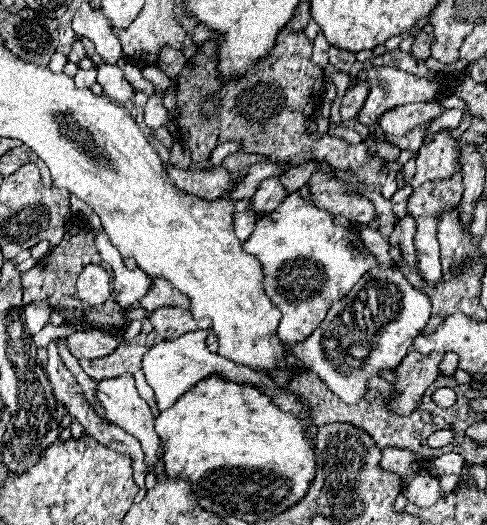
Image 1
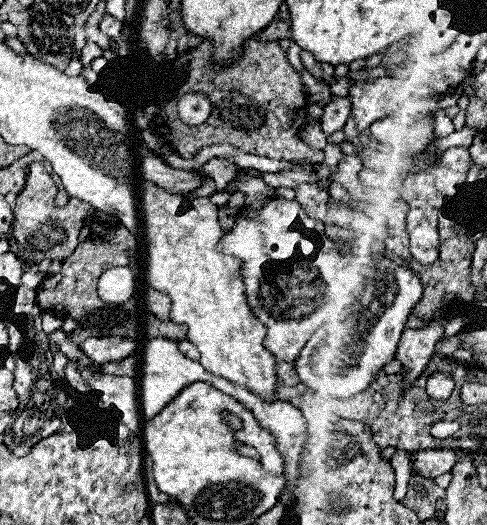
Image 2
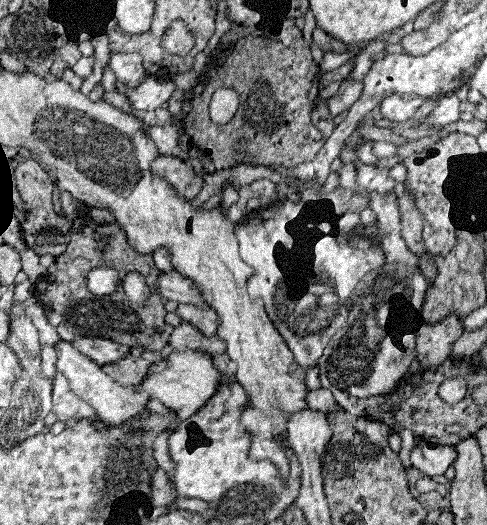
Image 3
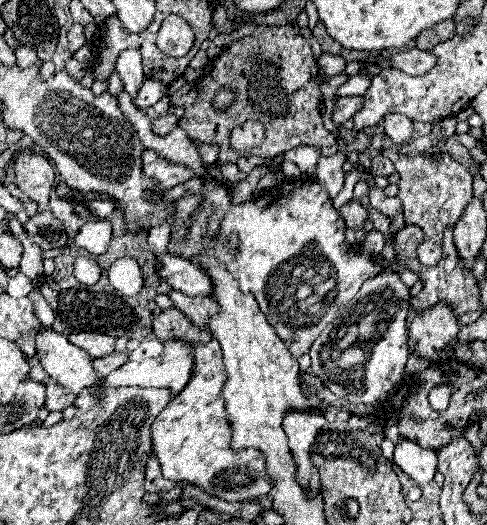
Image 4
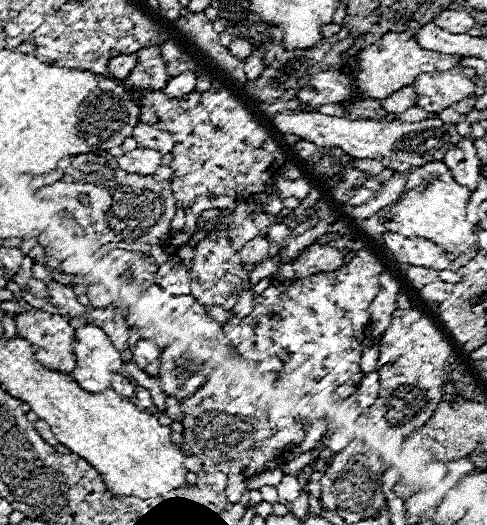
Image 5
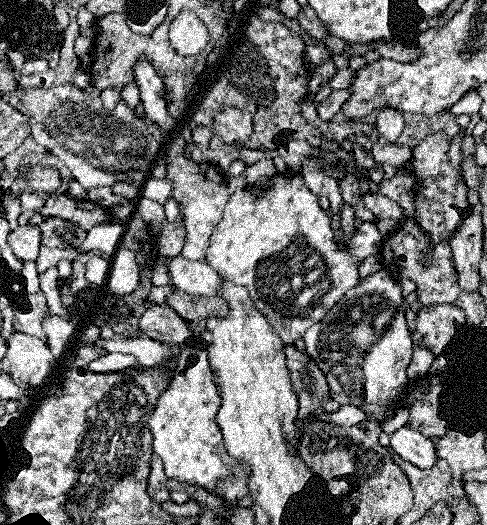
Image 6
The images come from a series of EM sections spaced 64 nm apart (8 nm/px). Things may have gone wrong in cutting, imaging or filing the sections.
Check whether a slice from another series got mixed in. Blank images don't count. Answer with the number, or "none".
5

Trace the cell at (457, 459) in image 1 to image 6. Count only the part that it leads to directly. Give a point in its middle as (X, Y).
(411, 446)

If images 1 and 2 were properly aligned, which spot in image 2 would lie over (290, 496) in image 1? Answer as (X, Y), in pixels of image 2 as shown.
(268, 504)

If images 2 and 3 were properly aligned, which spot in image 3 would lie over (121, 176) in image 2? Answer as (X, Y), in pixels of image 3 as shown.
(106, 176)

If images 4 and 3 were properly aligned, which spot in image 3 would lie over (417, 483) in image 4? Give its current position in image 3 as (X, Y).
(428, 473)

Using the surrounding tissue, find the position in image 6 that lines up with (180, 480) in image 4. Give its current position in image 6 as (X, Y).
(182, 480)

